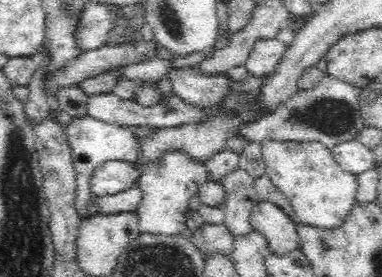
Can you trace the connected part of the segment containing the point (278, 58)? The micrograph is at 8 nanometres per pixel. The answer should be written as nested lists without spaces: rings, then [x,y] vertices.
[[[277,39],[257,40],[244,66],[256,77],[268,76],[283,60],[287,48]]]

